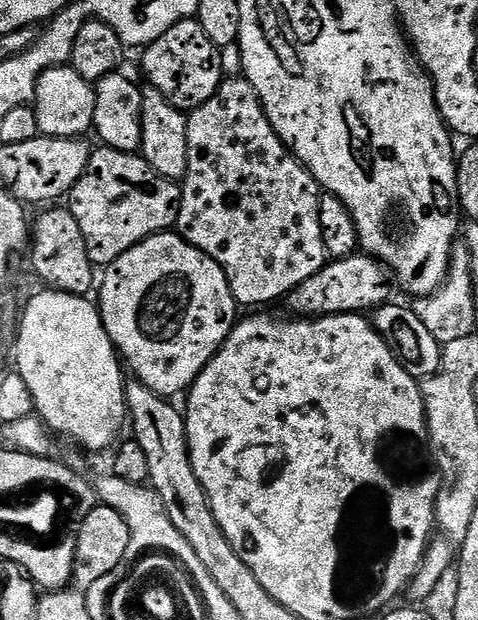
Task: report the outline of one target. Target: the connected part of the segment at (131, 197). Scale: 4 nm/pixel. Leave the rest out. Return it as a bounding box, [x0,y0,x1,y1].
[65,146,180,266]

